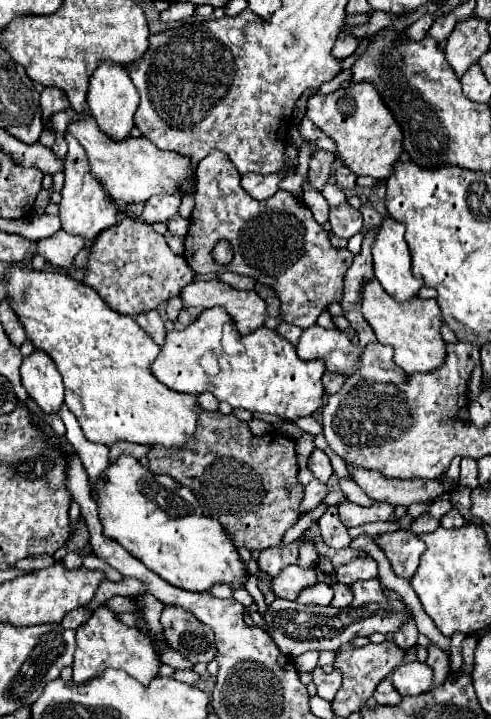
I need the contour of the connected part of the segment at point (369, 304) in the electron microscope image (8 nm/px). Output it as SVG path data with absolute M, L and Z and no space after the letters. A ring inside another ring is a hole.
M370 280L364 284L362 290L362 314L372 326L372 330L376 332L376 338L382 344L394 346L394 364L400 366L406 374L434 372L436 368L440 368L440 364L444 364L446 342L440 334L444 320L442 320L440 306L434 298L430 300L412 298L410 302L400 304L392 300L392 296L384 292L384 288L380 288L378 280Z

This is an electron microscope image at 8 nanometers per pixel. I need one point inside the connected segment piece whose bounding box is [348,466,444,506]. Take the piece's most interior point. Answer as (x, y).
(405, 492)

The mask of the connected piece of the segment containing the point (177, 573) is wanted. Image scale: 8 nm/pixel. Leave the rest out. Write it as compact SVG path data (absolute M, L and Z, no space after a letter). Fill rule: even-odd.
M120 456L118 462L108 466L98 488L98 512L104 526L104 534L124 546L134 558L138 558L148 570L156 572L162 580L190 592L208 592L216 584L228 584L232 588L244 588L250 572L242 562L238 548L228 532L214 520L202 514L198 500L190 488L176 484L170 476L154 476L132 456Z

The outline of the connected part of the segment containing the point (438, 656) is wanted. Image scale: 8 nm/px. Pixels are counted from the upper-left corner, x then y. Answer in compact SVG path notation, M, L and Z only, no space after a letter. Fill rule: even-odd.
M428 644L428 660L426 660L426 664L430 664L430 668L434 670L434 674L436 674L434 682L436 684L446 680L446 676L450 672L450 658L442 648L438 648L436 644Z

